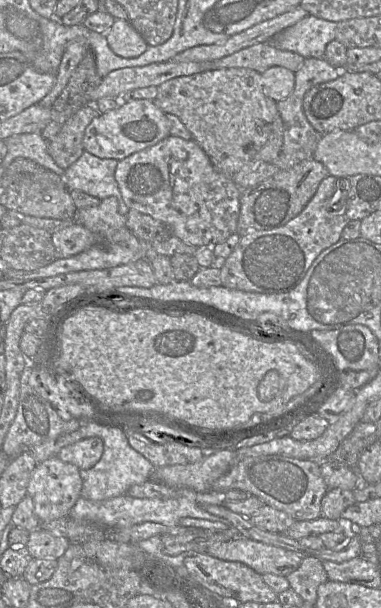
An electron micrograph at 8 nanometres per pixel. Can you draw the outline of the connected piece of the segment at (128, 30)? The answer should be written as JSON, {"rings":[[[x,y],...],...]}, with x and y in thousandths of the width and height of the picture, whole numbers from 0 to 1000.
{"rings":[[[302,31],[278,54],[278,64],[294,84],[323,95],[362,94],[388,79],[383,67],[336,33]]]}

